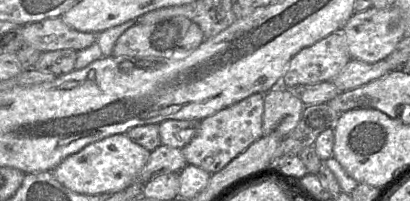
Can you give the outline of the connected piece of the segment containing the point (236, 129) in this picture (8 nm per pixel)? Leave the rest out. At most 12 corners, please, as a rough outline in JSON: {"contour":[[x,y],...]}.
{"contour":[[264,94],[201,120],[182,148],[214,174],[263,136]]}

